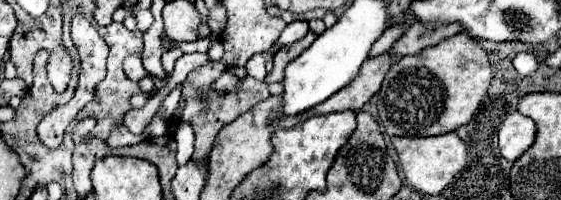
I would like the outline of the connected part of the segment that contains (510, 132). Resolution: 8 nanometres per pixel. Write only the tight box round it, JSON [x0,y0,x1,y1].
[497,113,535,161]

